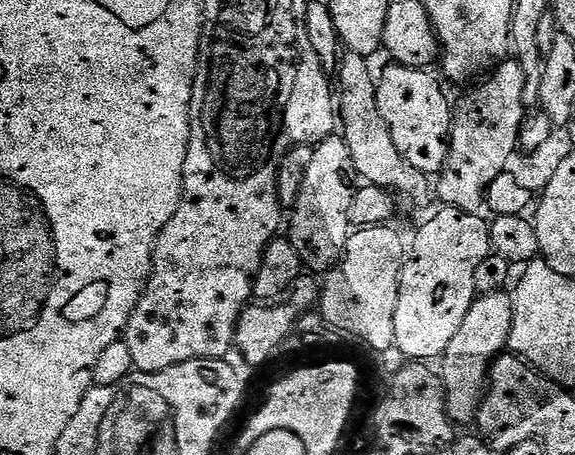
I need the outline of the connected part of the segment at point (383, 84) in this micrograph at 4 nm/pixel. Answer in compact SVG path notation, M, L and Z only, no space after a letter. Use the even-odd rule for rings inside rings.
M389 63L389 66L379 73L376 82L379 115L383 115L391 131L391 139L395 139L395 147L399 147L399 155L403 155L403 159L423 175L440 173L449 150L449 118L451 116L451 101L450 98L445 98L440 83L424 68L413 69L409 65L396 63Z

